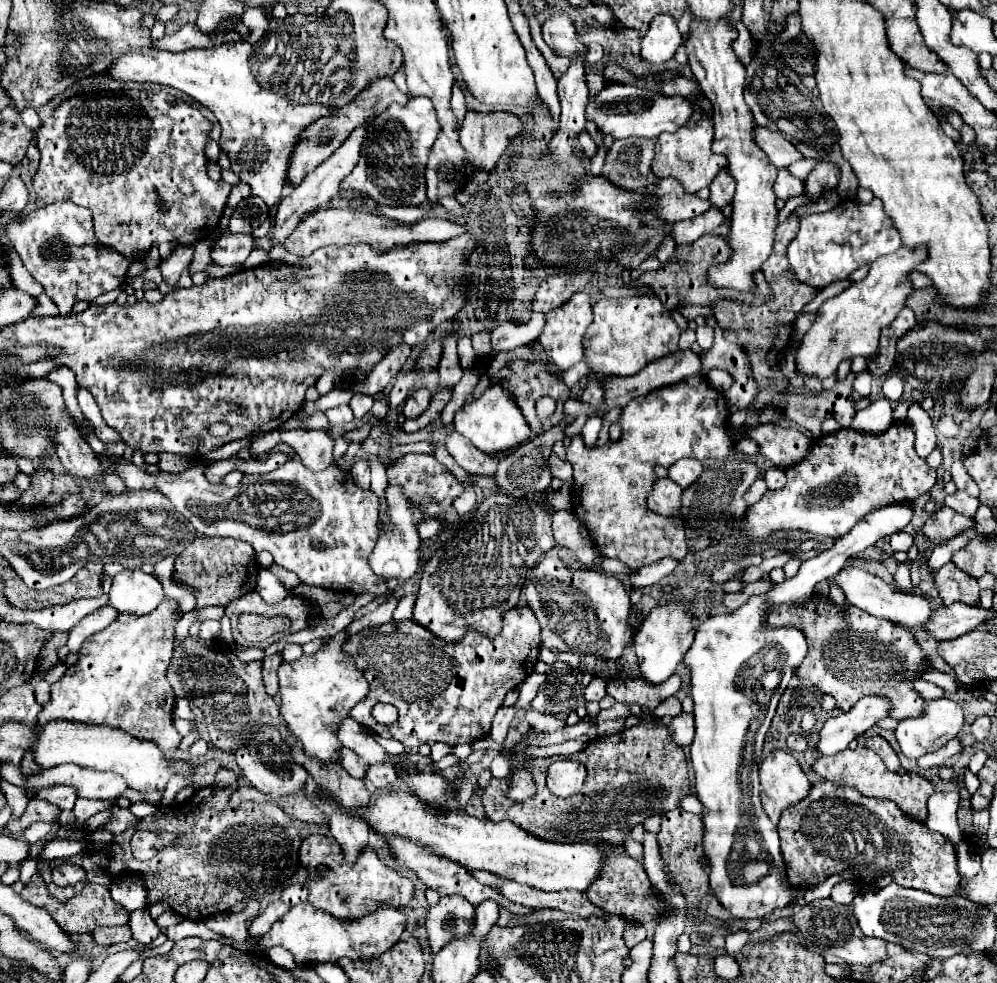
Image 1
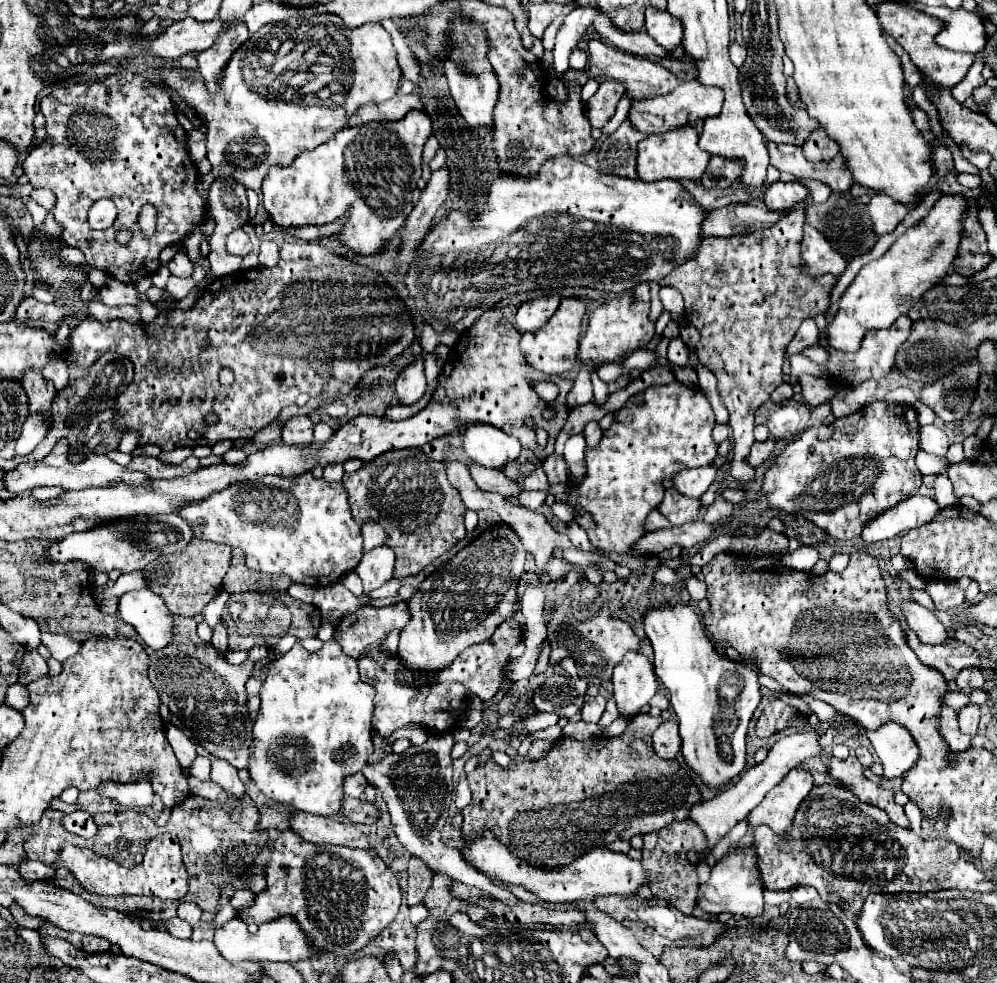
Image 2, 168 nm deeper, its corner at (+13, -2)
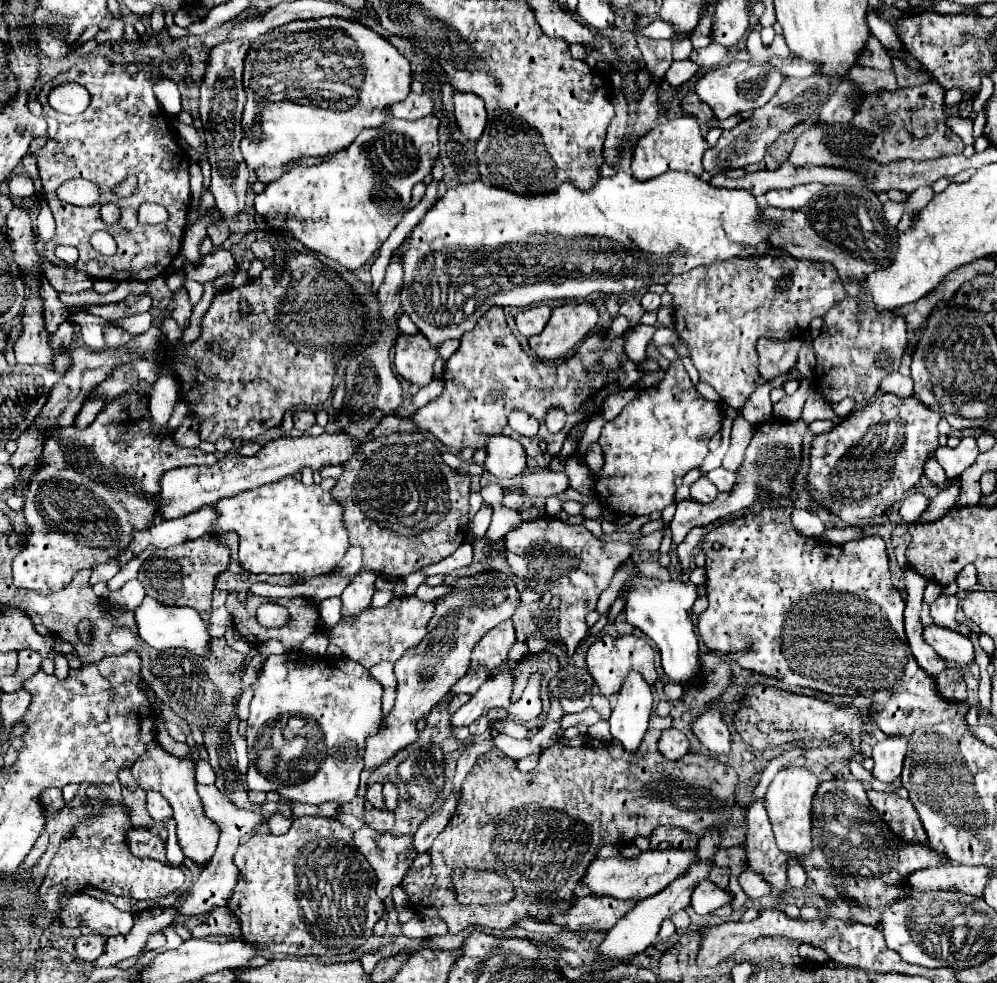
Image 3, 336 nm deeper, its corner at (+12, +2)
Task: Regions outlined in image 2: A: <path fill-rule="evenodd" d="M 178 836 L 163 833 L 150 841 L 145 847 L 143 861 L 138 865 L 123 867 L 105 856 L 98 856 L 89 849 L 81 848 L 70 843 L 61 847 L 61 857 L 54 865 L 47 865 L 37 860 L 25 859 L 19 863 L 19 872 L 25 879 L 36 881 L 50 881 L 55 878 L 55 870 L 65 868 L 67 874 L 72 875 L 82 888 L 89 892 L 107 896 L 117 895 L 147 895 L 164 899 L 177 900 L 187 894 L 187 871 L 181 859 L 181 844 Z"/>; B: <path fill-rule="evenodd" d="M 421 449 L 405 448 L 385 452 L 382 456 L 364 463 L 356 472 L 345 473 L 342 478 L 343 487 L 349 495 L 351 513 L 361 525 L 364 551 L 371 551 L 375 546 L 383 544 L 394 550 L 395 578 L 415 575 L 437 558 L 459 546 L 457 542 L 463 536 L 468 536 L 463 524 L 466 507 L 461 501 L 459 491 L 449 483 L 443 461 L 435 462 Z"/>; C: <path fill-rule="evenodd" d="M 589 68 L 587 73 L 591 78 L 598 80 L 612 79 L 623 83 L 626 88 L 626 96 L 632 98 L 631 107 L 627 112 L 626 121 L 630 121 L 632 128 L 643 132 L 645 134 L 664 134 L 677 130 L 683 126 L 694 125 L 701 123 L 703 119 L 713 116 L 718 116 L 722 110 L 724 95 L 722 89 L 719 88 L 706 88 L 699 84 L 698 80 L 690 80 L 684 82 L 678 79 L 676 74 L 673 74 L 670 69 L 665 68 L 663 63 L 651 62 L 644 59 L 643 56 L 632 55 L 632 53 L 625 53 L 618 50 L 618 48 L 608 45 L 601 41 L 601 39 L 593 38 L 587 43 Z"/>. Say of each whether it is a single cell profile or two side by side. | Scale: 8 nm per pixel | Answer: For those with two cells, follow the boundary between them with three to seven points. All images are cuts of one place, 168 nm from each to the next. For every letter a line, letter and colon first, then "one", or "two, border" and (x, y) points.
A: one
B: two, border (361, 525), (370, 518), (376, 519), (387, 532), (389, 538), (386, 543)
C: two, border (680, 80), (668, 92), (633, 100)

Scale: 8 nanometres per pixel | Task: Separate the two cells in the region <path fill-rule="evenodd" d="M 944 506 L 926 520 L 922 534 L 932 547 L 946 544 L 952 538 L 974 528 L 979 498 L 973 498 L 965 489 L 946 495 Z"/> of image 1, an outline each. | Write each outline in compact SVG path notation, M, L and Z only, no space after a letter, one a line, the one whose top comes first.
M957 489L953 494L945 496L943 504L959 514L974 518L981 502L979 502L979 498L970 496L965 489Z
M944 505L929 516L922 528L922 534L932 547L936 547L973 529L974 525L974 518L968 518Z

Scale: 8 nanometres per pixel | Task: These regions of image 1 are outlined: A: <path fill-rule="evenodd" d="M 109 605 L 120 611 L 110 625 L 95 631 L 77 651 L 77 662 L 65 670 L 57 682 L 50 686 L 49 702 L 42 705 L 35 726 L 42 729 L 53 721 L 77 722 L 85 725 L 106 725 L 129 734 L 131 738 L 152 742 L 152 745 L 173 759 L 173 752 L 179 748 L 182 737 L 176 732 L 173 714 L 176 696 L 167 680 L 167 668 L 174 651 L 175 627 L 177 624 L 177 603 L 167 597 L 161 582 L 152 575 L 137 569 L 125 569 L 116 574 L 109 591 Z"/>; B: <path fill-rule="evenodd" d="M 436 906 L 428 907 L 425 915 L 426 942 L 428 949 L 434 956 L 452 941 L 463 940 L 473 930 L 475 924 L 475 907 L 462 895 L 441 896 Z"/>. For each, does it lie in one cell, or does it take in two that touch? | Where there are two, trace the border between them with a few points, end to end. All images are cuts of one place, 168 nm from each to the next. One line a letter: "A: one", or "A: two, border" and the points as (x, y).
A: two, border (167, 597), (154, 609), (145, 614), (120, 613)
B: one

